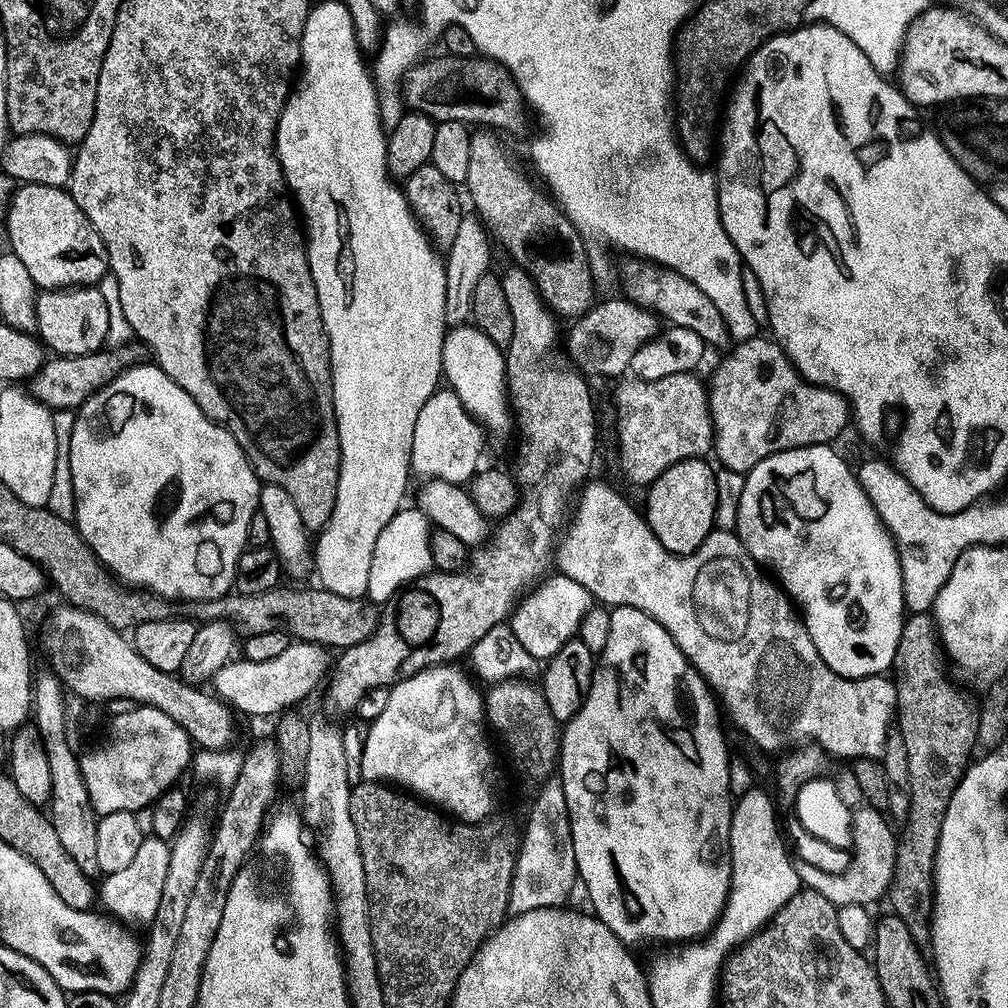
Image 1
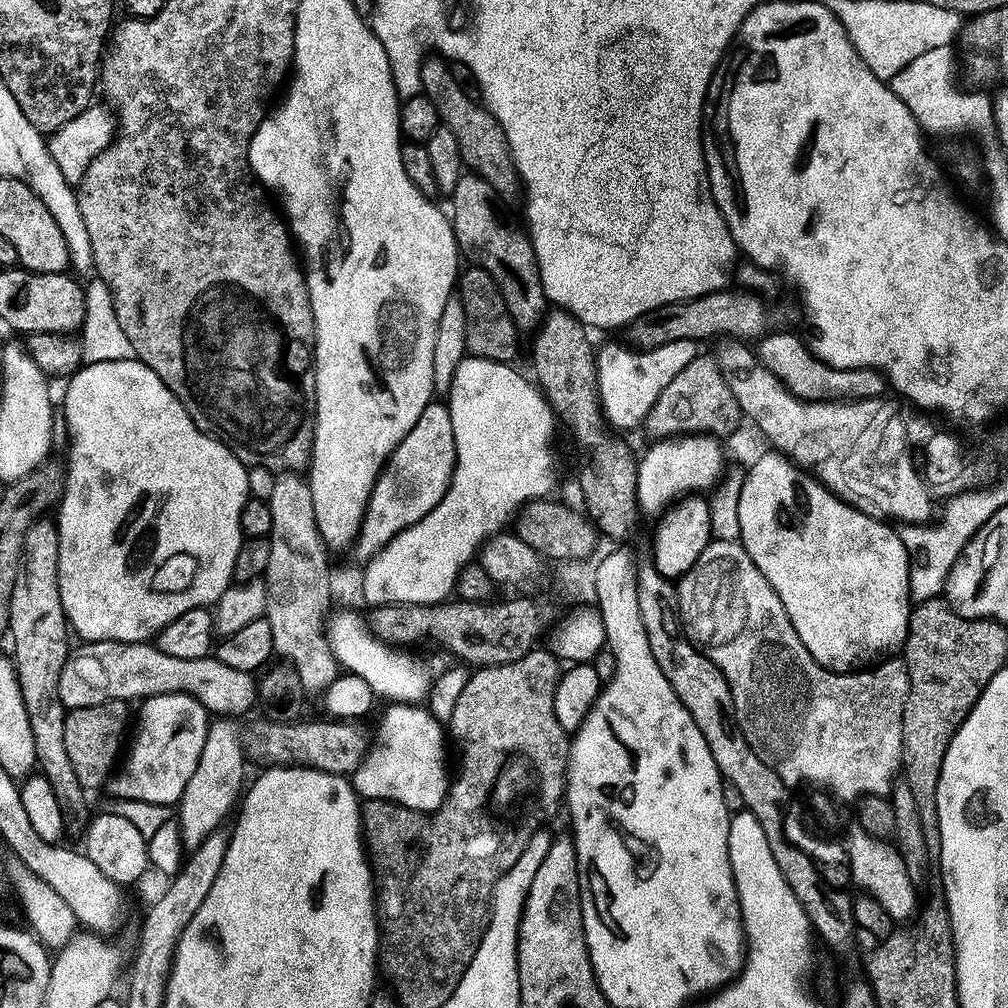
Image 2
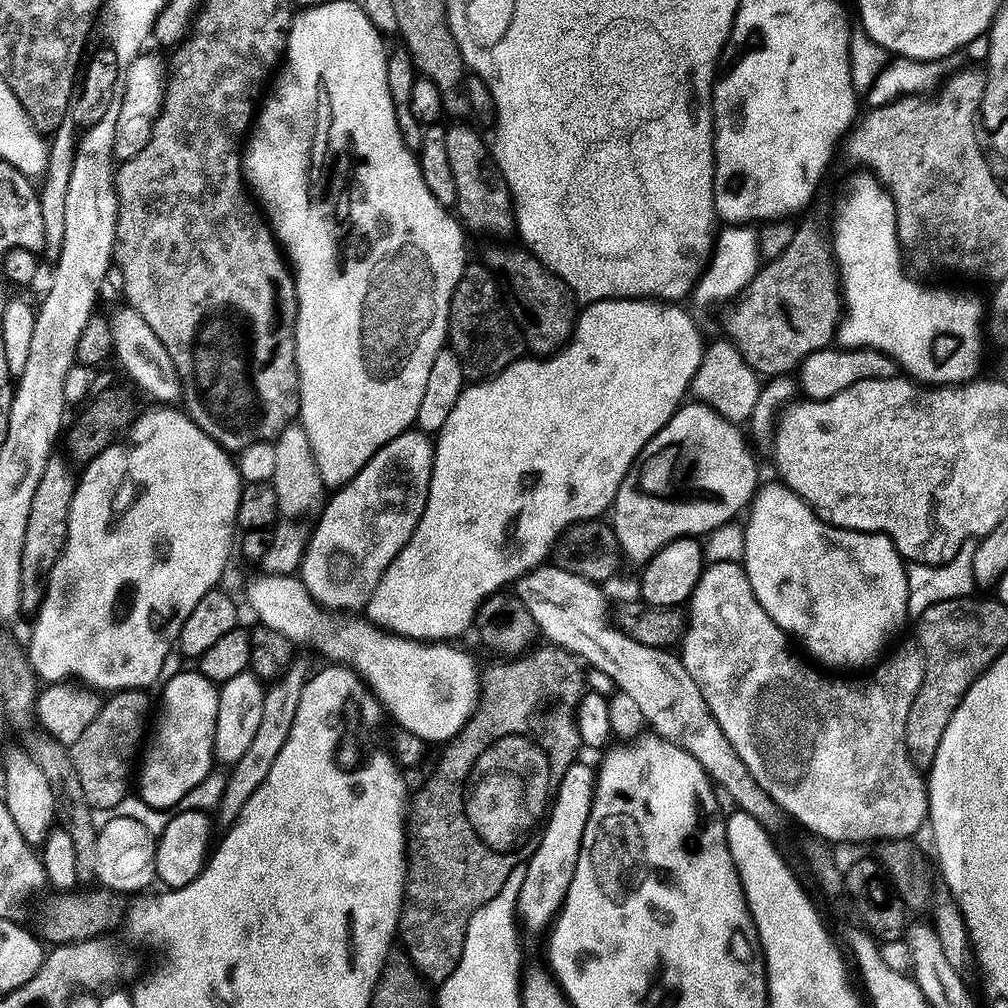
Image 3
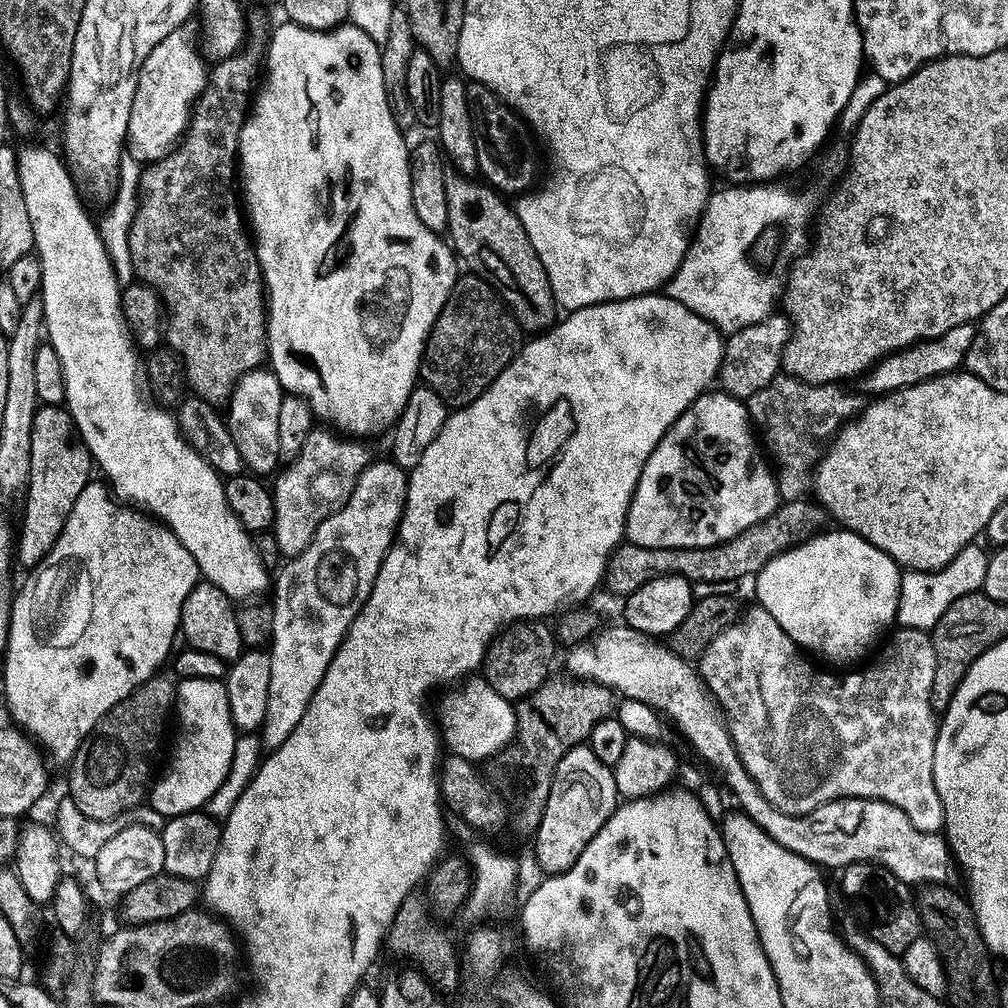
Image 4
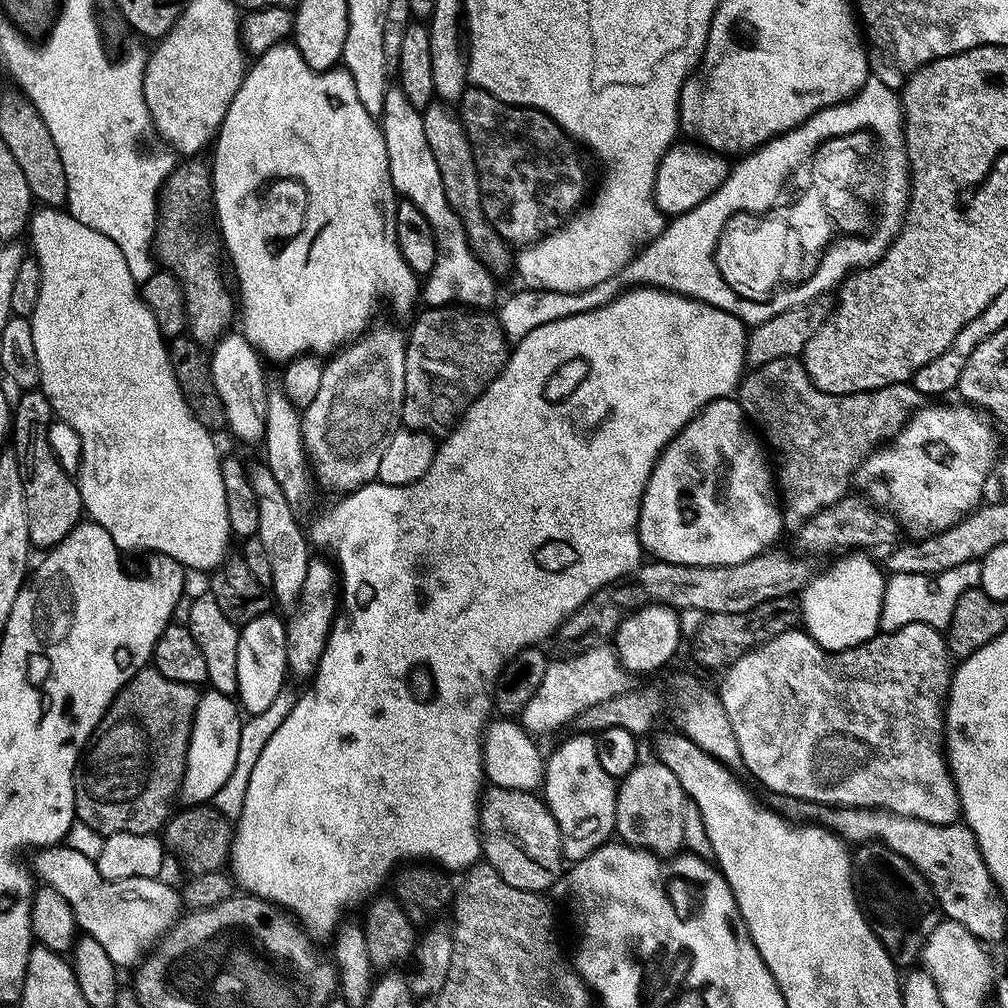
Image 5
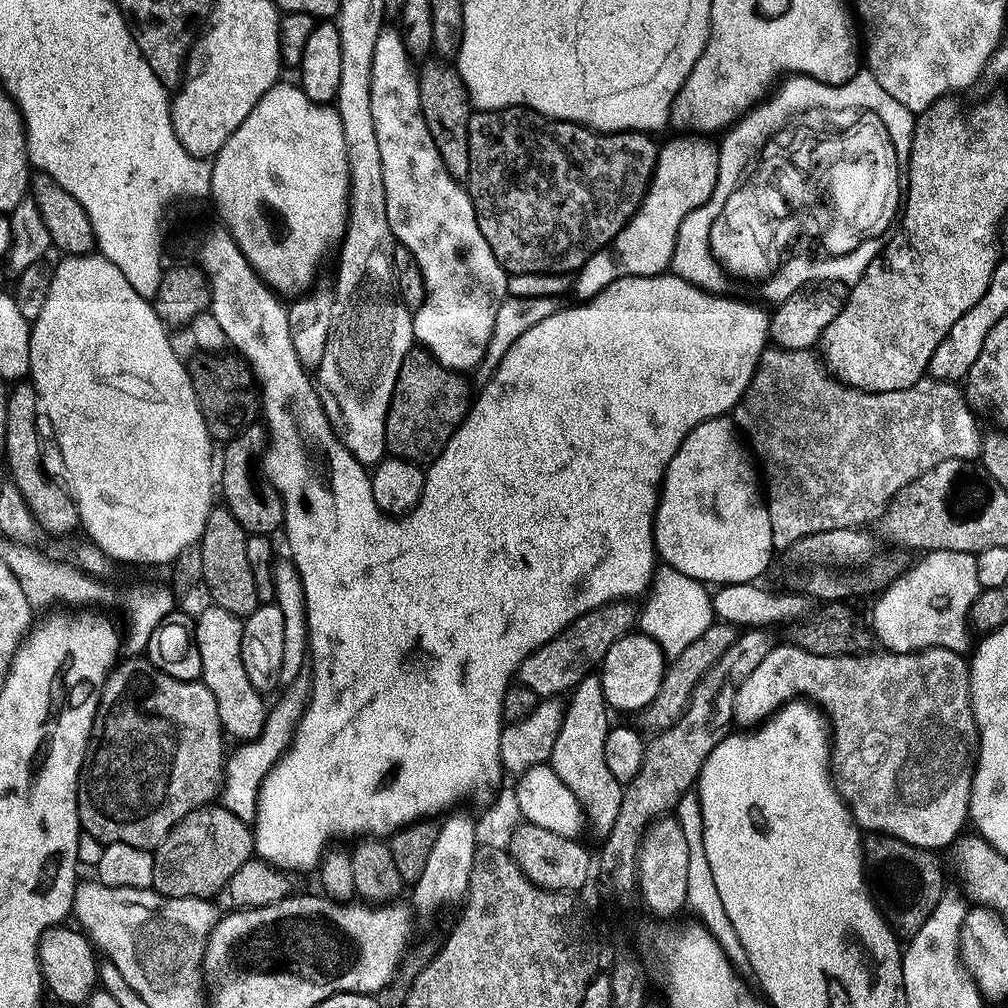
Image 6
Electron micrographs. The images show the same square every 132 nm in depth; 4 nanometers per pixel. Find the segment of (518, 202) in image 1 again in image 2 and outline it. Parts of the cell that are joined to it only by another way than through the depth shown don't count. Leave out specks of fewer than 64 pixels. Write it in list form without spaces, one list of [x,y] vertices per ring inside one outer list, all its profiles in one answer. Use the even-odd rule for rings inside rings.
[[[440,58],[425,59],[422,66],[423,95],[434,102],[440,115],[441,125],[447,126],[458,138],[458,150],[464,159],[465,169],[481,176],[501,198],[509,198],[518,192],[518,177],[512,161],[512,151],[506,142],[506,134],[502,134],[502,126],[489,114],[479,99],[471,100],[469,89],[458,86],[450,74],[448,64]]]

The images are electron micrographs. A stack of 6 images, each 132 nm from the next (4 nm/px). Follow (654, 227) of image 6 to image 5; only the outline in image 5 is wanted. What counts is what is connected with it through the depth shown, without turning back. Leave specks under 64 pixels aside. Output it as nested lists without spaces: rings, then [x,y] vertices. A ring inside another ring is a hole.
[[[677,142],[664,153],[659,162],[655,178],[655,198],[662,212],[677,216],[682,212],[693,211],[706,201],[716,190],[723,187],[730,171],[730,162],[725,155],[705,148],[696,142]]]

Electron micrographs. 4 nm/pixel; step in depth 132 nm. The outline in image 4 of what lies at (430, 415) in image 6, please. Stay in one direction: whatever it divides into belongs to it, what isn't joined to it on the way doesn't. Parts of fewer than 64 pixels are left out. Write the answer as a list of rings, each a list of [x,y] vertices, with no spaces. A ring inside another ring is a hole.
[[[457,275],[450,298],[446,306],[442,306],[432,333],[428,336],[428,345],[424,347],[424,358],[420,362],[419,379],[435,390],[449,409],[465,408],[467,404],[477,400],[492,385],[494,378],[498,378],[498,374],[502,374],[502,370],[506,370],[509,362],[519,354],[522,343],[520,331],[520,321],[513,316],[503,298],[483,276]]]

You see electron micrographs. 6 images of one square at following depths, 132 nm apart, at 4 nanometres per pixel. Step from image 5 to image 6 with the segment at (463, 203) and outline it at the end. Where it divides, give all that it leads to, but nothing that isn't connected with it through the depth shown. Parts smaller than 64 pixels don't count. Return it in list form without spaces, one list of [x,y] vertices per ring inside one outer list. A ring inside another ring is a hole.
[[[428,58],[419,65],[420,105],[426,118],[426,126],[430,130],[430,138],[434,138],[434,146],[438,146],[438,154],[446,166],[446,170],[456,180],[467,181],[470,170],[470,142],[468,127],[473,114],[472,102],[462,82],[459,72],[447,59]]]

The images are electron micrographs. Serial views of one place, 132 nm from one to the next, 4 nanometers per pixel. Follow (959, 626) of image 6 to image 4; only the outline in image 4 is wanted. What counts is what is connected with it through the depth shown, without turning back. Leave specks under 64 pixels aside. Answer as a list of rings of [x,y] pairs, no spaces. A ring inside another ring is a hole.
[[[976,542],[967,544],[946,567],[936,572],[905,571],[900,578],[900,597],[895,623],[902,628],[935,629],[942,614],[946,614],[946,610],[950,610],[950,606],[958,602],[958,598],[981,591],[986,582],[989,553],[983,552],[978,545]]]

